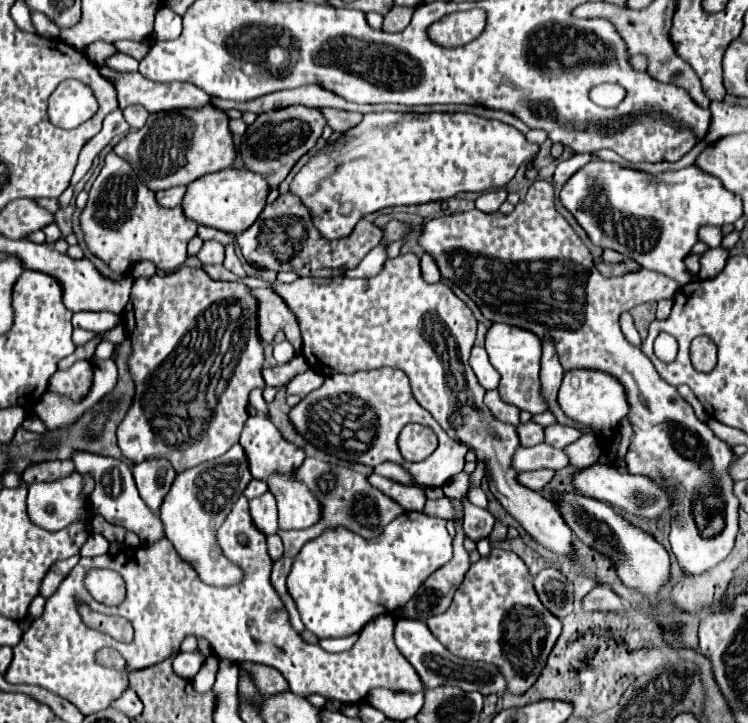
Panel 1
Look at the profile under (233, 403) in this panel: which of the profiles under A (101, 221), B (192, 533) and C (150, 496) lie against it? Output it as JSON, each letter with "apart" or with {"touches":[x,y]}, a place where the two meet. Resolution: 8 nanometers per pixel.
{"A":{"touches":[174,270]},"B":{"touches":[208,460]},"C":{"touches":[159,457]}}

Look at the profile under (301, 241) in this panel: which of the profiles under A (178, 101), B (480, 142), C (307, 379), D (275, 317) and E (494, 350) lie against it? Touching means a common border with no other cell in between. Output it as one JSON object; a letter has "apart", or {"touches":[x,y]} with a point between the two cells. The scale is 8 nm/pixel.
{"A":"apart","B":{"touches":[315,225]},"C":"apart","D":"apart","E":"apart"}

